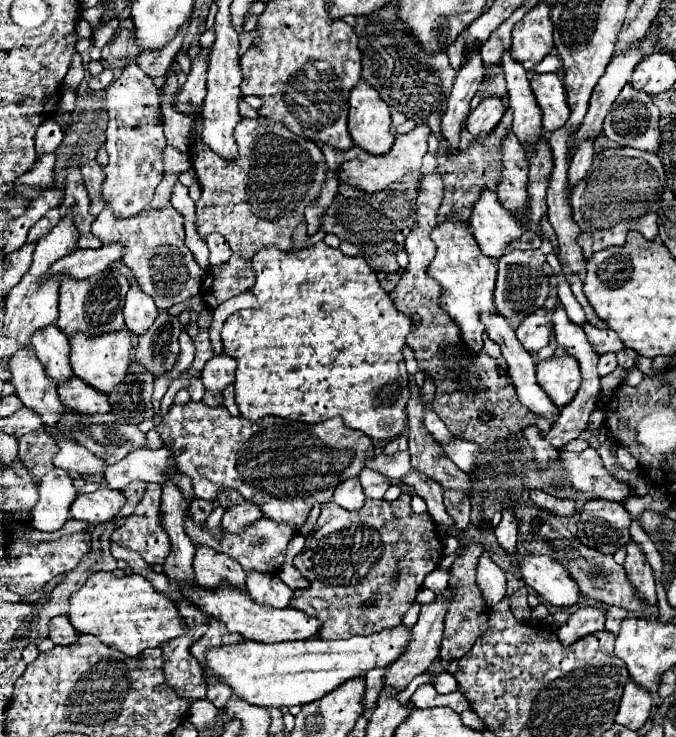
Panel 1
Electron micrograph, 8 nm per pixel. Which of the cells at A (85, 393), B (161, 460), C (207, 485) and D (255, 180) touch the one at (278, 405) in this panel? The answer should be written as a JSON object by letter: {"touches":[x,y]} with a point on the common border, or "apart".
{"A":"apart","B":"apart","C":{"touches":[307,422]},"D":{"touches":[256,253]}}

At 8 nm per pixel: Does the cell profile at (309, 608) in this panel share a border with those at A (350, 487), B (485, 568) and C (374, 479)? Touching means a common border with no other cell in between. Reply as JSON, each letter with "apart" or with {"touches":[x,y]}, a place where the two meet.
{"A":{"touches":[348,509]},"B":"apart","C":{"touches":[374,498]}}

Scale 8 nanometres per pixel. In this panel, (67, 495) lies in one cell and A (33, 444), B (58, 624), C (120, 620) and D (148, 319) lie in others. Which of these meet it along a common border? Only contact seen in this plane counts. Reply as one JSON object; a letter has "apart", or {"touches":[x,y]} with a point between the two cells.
{"A":{"touches":[45,474]},"B":"apart","C":"apart","D":"apart"}

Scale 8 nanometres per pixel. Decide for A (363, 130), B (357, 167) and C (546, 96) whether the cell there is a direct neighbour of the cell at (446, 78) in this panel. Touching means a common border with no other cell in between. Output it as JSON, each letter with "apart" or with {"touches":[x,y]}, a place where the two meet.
{"A":{"touches":[377,93]},"B":{"touches":[425,124]},"C":"apart"}

